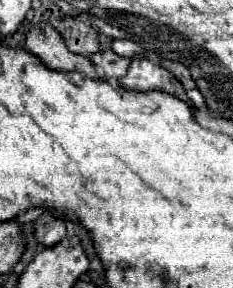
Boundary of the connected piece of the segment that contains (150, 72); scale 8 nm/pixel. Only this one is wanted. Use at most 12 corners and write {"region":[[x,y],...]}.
{"region":[[132,57],[124,89],[162,91],[190,107],[182,83],[146,57]]}

